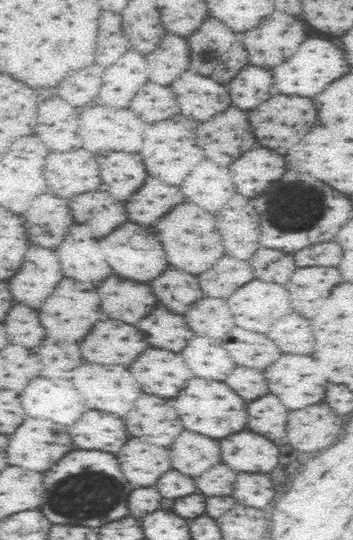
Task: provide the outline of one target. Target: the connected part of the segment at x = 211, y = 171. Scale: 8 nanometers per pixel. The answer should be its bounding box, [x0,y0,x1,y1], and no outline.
[184,160,232,212]

